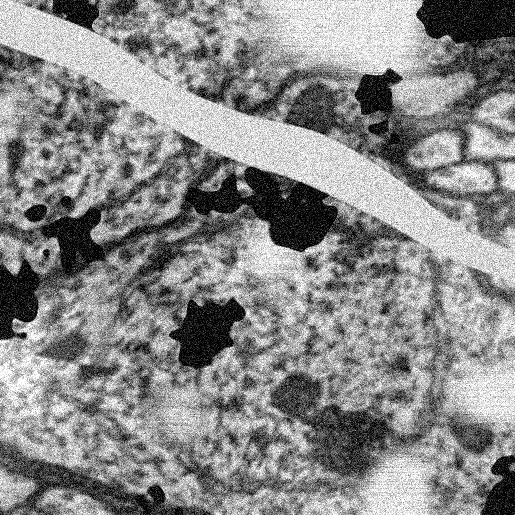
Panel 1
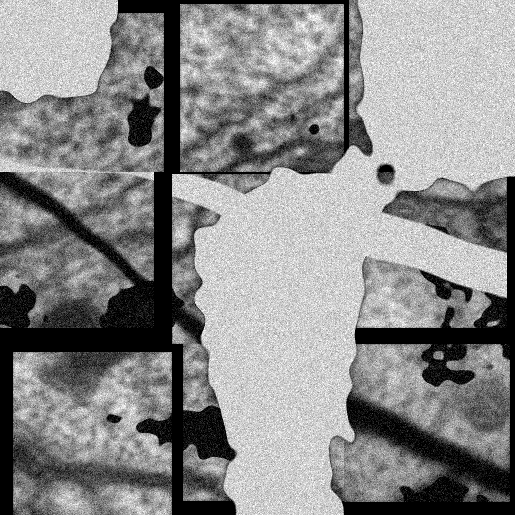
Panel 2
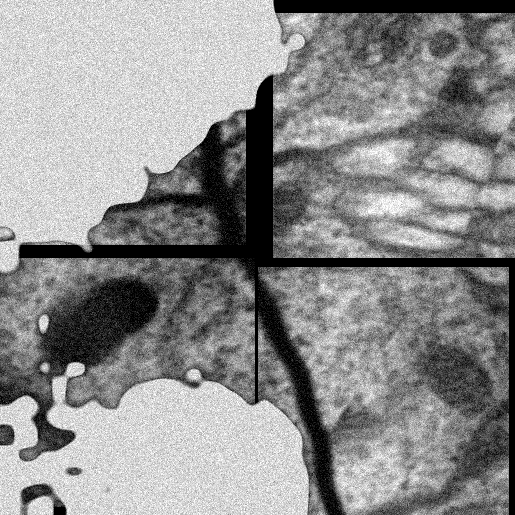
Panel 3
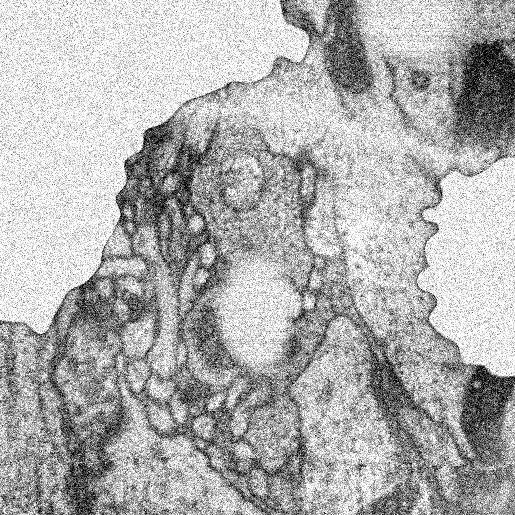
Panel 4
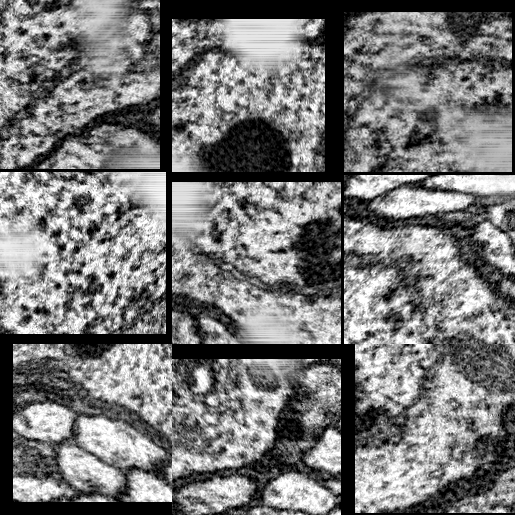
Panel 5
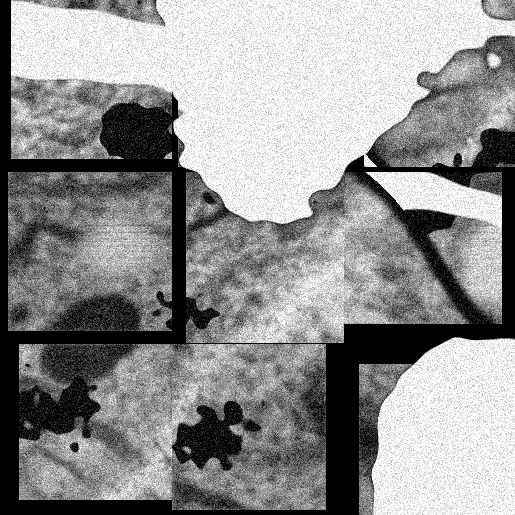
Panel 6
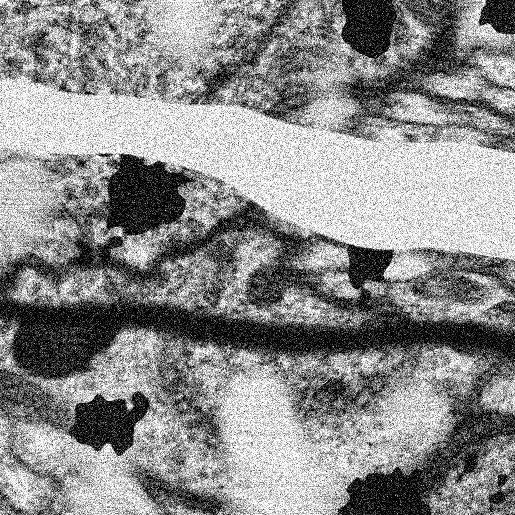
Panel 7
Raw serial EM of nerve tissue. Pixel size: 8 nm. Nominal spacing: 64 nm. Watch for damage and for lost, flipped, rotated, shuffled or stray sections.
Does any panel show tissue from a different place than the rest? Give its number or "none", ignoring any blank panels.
4

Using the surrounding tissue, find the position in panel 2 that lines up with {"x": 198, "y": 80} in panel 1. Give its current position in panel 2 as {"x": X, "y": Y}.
{"x": 197, "y": 116}

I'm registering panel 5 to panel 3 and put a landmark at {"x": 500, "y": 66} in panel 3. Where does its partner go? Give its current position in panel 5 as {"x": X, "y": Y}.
{"x": 332, "y": 405}

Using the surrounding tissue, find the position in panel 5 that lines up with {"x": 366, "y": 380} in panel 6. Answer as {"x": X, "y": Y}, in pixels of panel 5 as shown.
{"x": 333, "y": 204}

